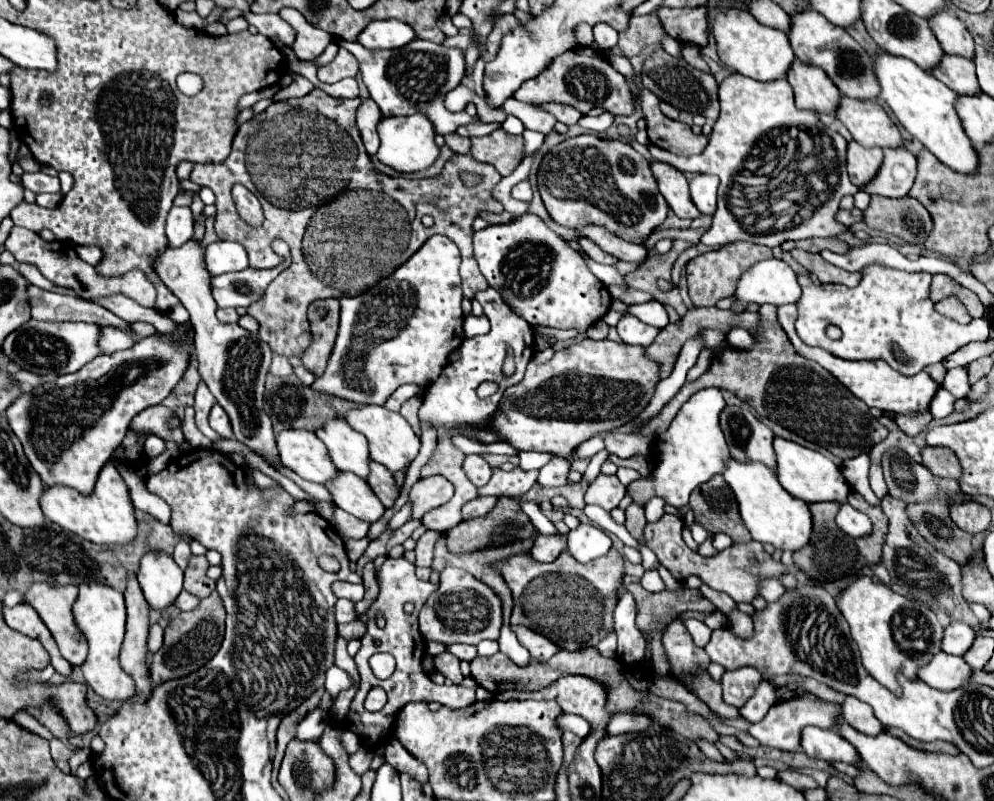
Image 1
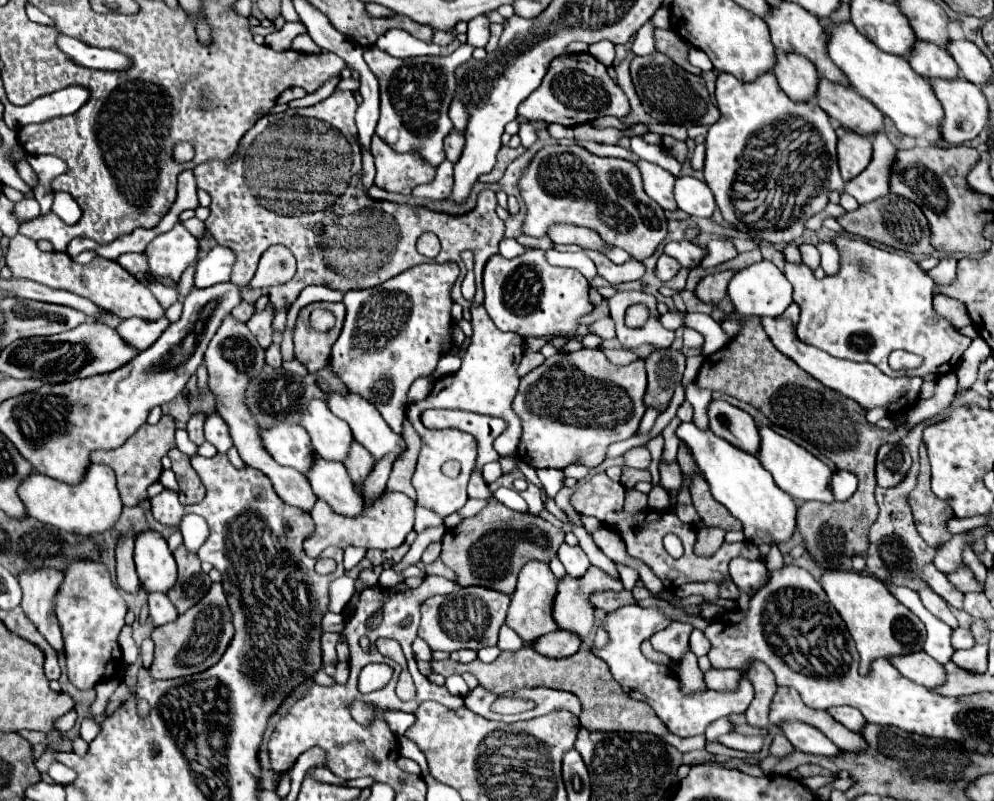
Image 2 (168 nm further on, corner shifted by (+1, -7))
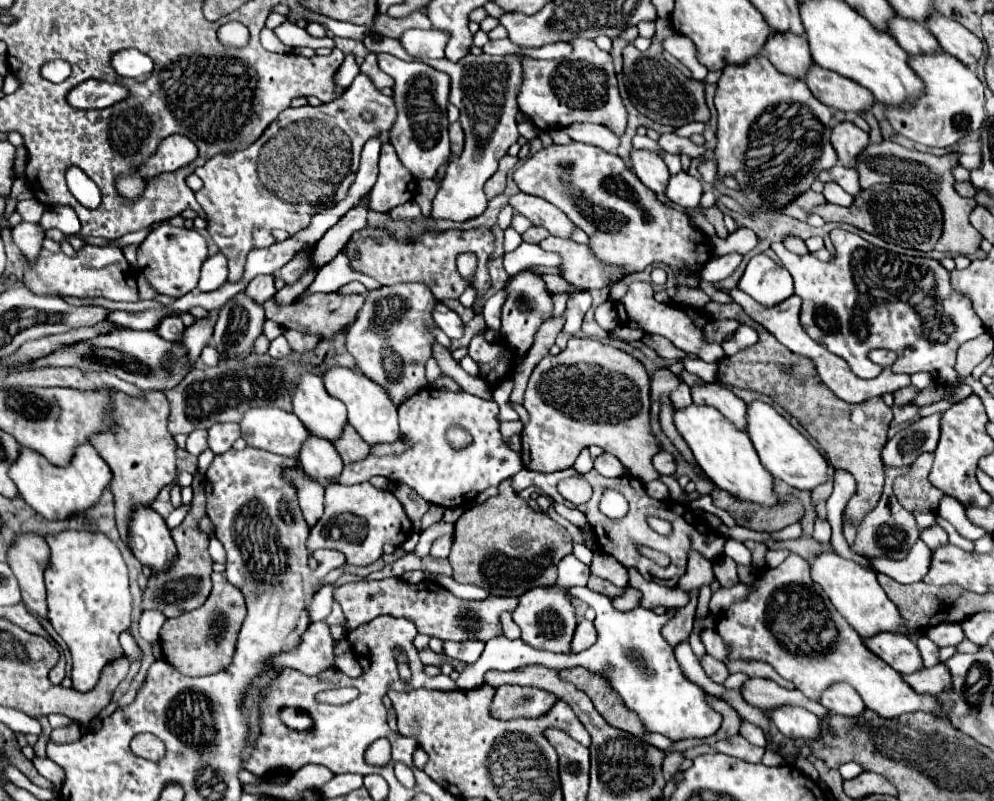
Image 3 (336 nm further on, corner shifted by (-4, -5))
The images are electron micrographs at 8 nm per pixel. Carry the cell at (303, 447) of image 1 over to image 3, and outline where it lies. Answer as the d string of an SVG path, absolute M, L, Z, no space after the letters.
M252 408L240 422L242 438L248 446L268 450L298 460L298 450L306 442L306 426L292 412L280 408Z

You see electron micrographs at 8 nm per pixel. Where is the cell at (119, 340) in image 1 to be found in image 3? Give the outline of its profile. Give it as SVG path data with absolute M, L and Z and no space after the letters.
M168 316L158 324L158 330L154 330L154 332L164 340L178 340L184 332L184 324L176 316Z

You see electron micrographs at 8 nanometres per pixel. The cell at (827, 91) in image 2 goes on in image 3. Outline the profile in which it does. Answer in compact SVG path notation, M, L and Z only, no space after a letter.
M816 64L806 74L806 84L812 94L832 110L862 114L868 112L874 104L874 96L866 88Z

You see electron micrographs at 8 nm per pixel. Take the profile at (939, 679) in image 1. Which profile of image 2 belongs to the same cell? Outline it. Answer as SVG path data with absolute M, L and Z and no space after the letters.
M913 652L907 656L891 656L889 662L909 680L915 684L921 684L929 690L941 686L941 680L945 680L943 666L937 664L931 656L925 656L925 652Z

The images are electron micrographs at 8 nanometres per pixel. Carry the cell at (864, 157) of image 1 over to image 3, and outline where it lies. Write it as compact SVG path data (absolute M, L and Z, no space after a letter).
M838 122L834 124L832 130L832 146L834 150L838 150L838 160L850 168L858 156L862 154L862 150L866 150L868 146L868 132L860 130L858 126L854 126L852 122Z

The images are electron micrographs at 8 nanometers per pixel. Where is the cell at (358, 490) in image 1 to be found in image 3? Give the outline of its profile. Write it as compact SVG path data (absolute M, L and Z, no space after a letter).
M310 436L300 450L300 466L312 478L334 480L342 474L344 462L338 458L334 444L316 436Z

